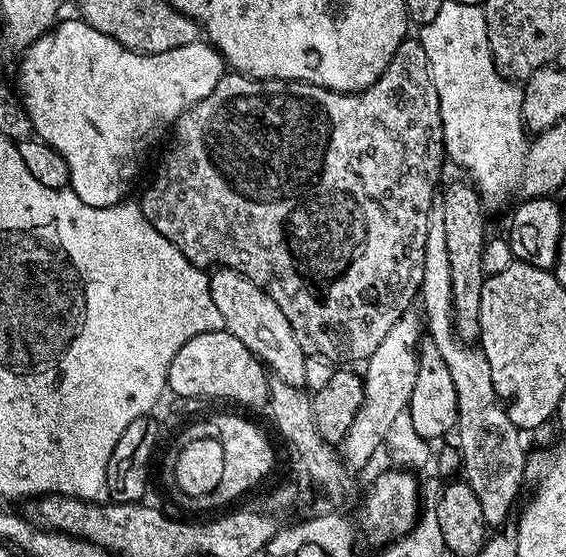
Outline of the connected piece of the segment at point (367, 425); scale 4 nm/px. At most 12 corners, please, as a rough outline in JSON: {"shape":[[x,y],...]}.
{"shape":[[419,313],[404,314],[363,363],[364,399],[338,444],[359,472],[409,409]]}

